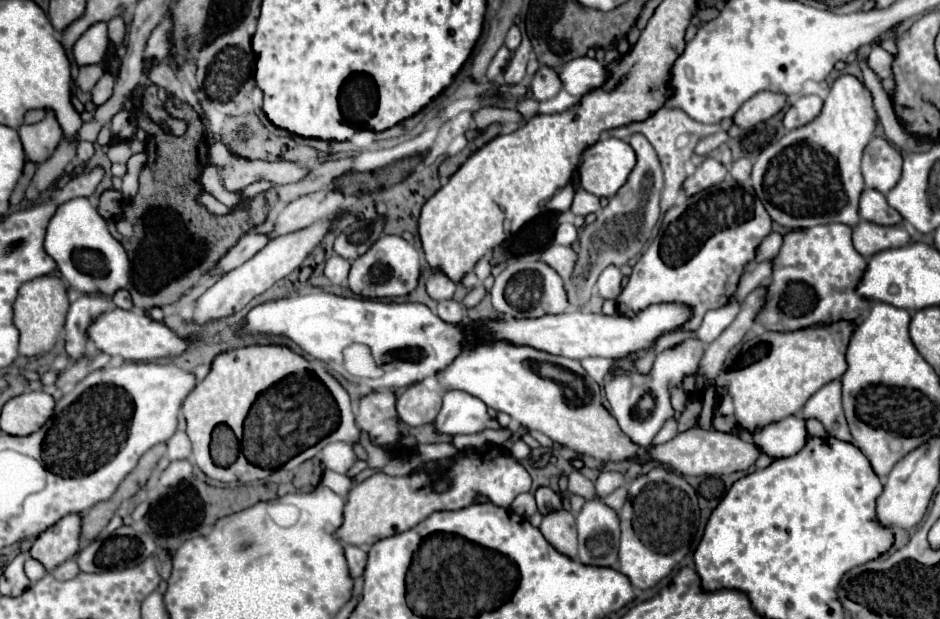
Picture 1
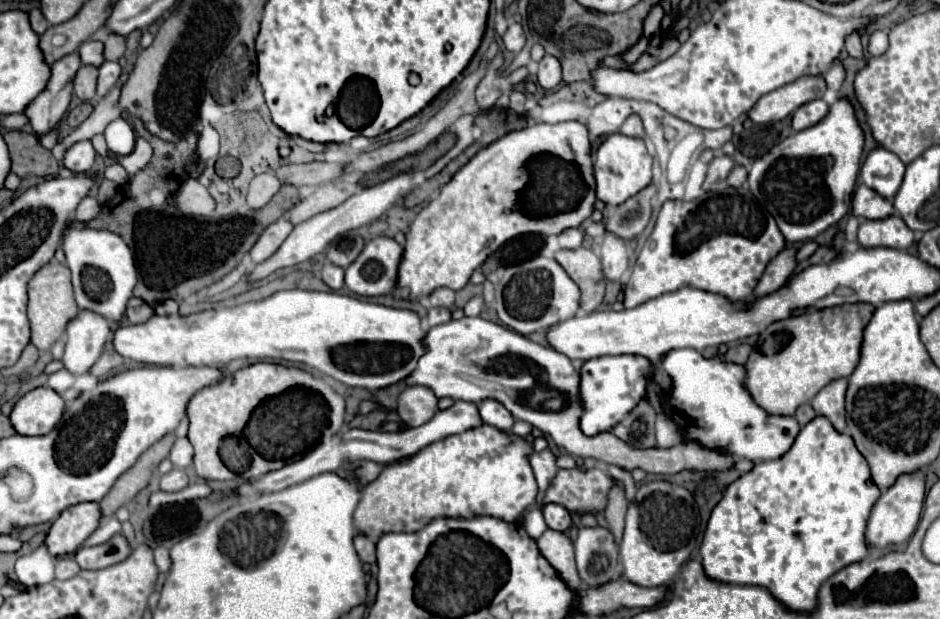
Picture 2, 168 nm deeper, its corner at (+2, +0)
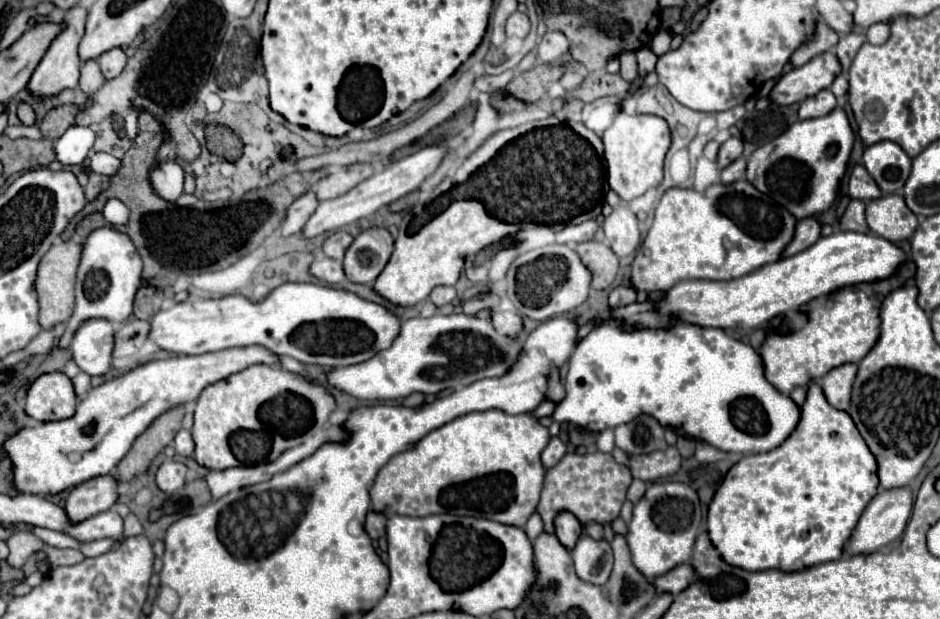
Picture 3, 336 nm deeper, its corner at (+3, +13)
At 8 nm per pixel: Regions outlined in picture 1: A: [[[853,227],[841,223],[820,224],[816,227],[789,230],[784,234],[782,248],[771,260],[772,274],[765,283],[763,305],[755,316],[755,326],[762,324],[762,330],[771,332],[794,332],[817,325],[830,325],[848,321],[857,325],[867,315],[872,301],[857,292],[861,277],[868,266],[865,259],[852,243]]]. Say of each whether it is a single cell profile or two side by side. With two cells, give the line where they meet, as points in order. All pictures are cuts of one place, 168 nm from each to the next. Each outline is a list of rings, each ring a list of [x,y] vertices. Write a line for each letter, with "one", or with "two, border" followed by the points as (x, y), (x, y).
A: one

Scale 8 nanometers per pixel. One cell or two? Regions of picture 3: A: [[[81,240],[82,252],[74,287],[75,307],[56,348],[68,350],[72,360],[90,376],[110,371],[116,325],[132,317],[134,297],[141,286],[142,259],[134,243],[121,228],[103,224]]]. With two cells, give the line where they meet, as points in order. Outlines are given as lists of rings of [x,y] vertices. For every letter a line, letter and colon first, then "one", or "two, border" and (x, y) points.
A: two, border (115, 325), (106, 318), (91, 317), (84, 319), (73, 332), (68, 349)

